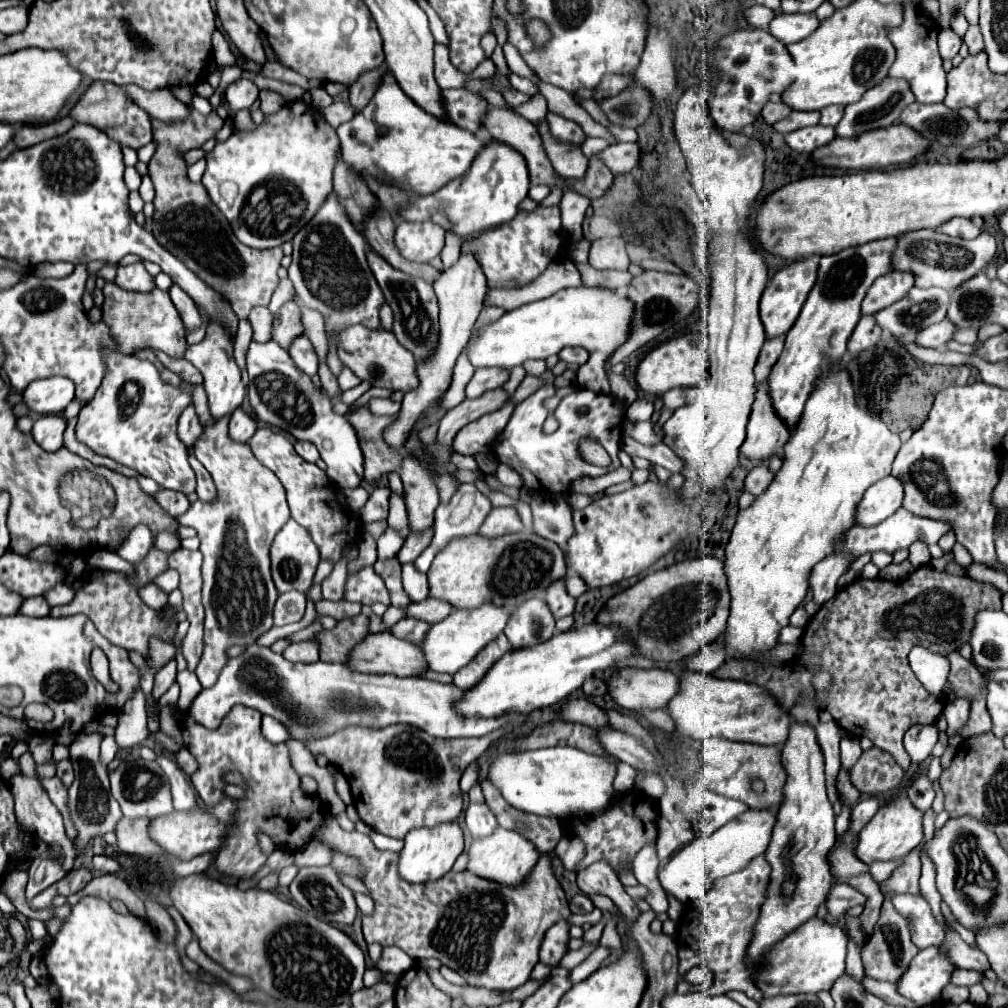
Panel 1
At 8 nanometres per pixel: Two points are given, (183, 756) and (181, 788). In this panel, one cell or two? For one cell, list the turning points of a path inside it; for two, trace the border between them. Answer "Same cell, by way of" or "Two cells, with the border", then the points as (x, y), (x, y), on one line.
Two cells, with the border (172, 756), (172, 758), (176, 761), (176, 764), (180, 767), (180, 770), (182, 770), (182, 772), (185, 772), (187, 774), (187, 777), (189, 777)

